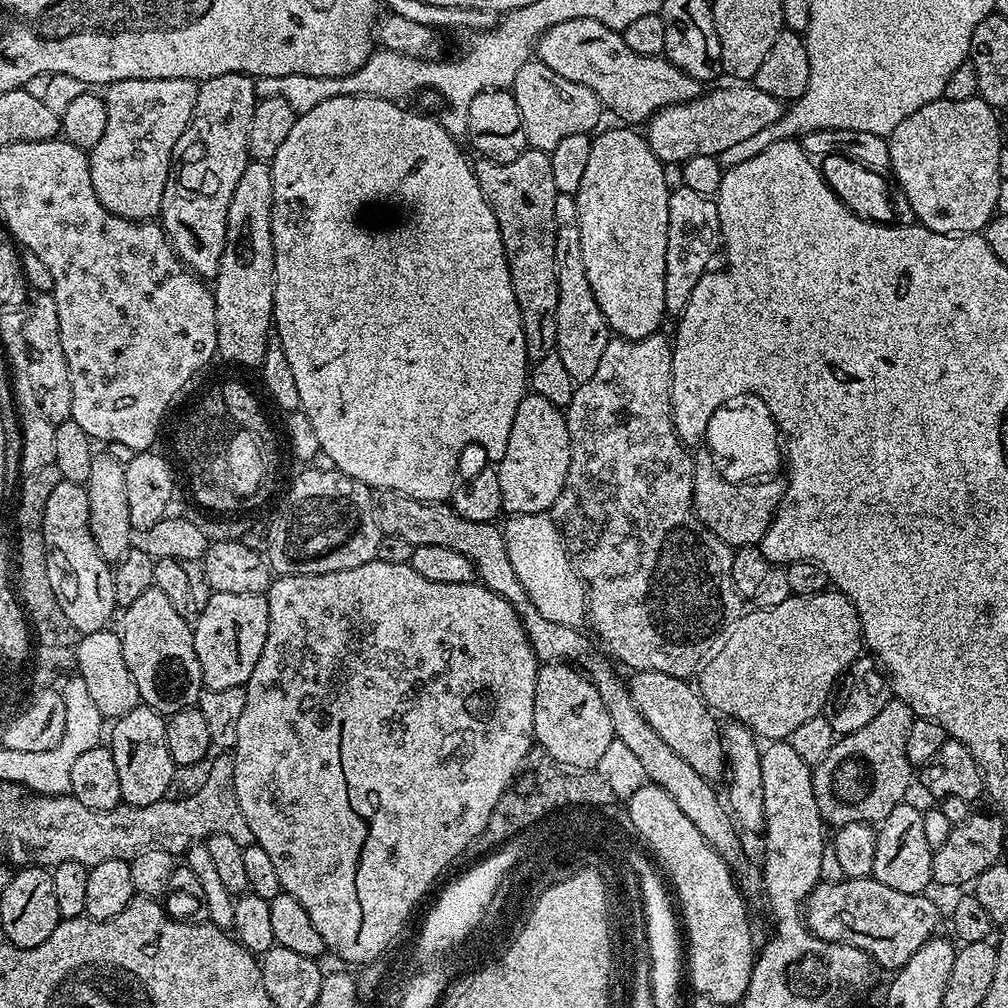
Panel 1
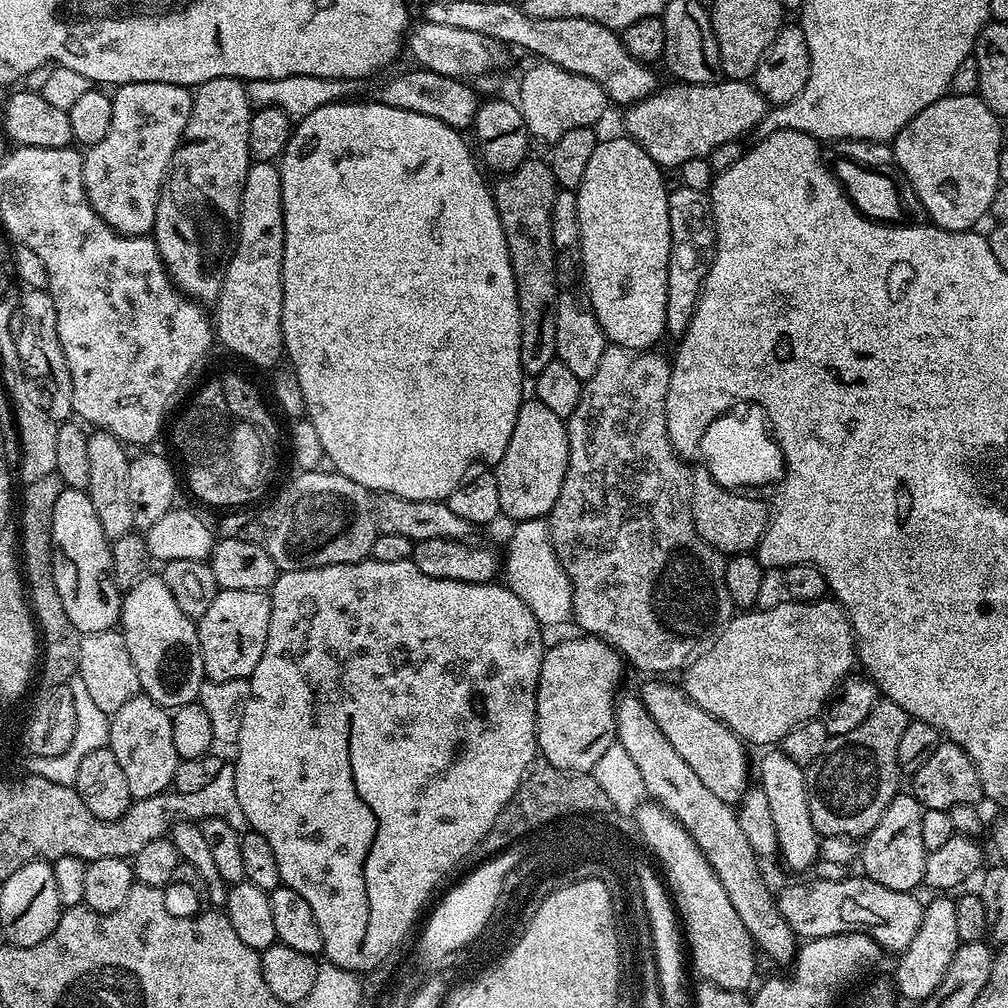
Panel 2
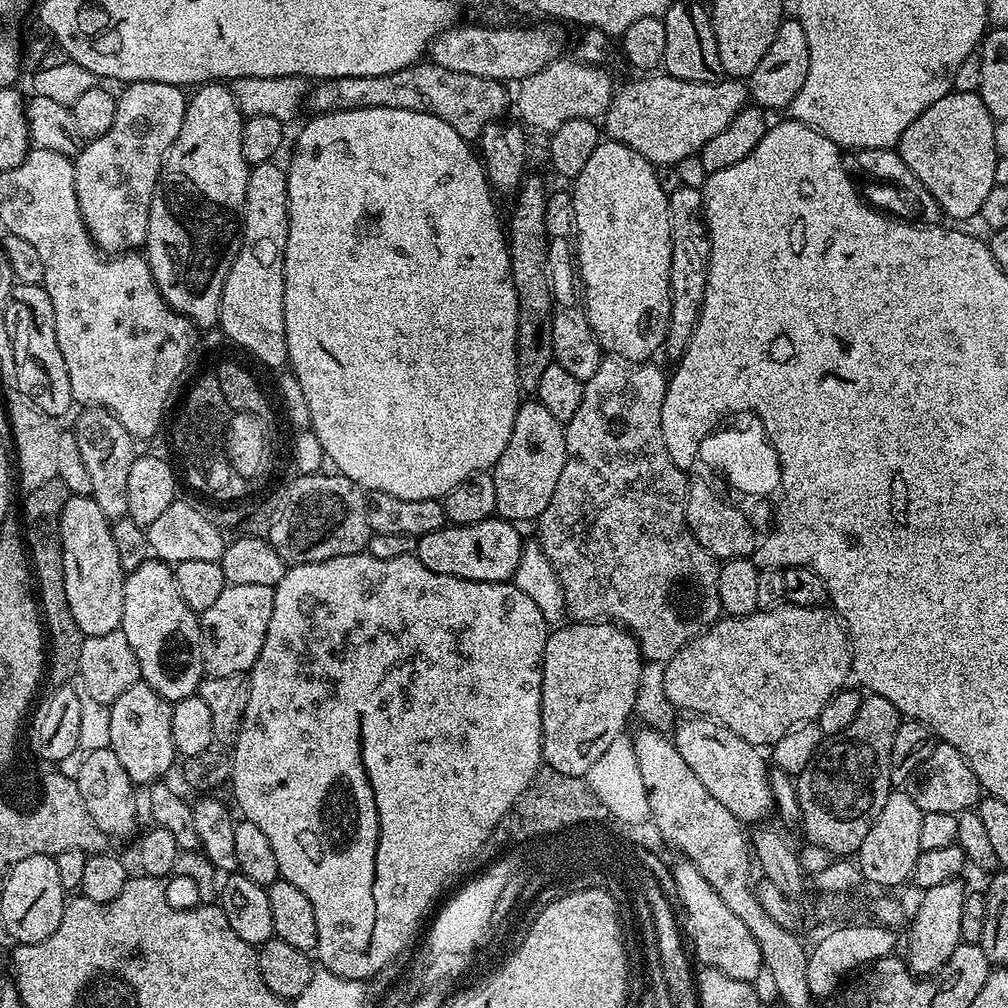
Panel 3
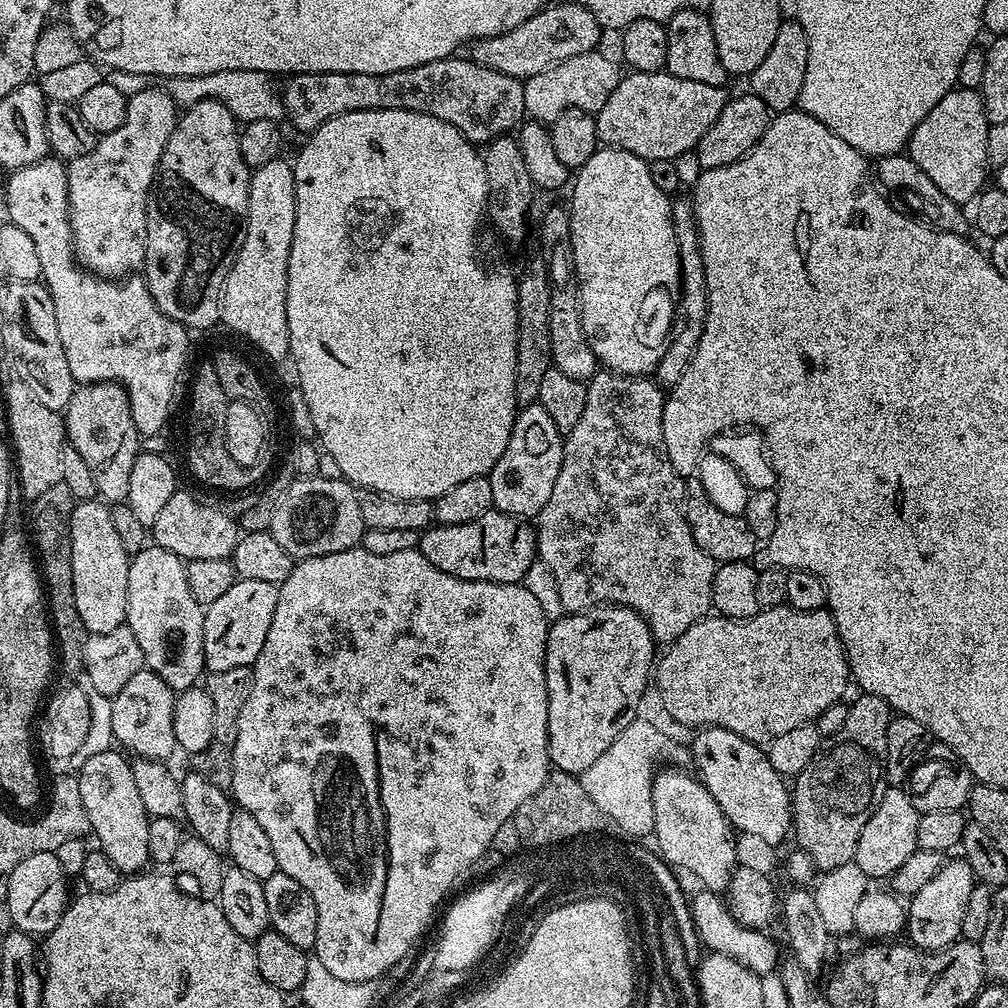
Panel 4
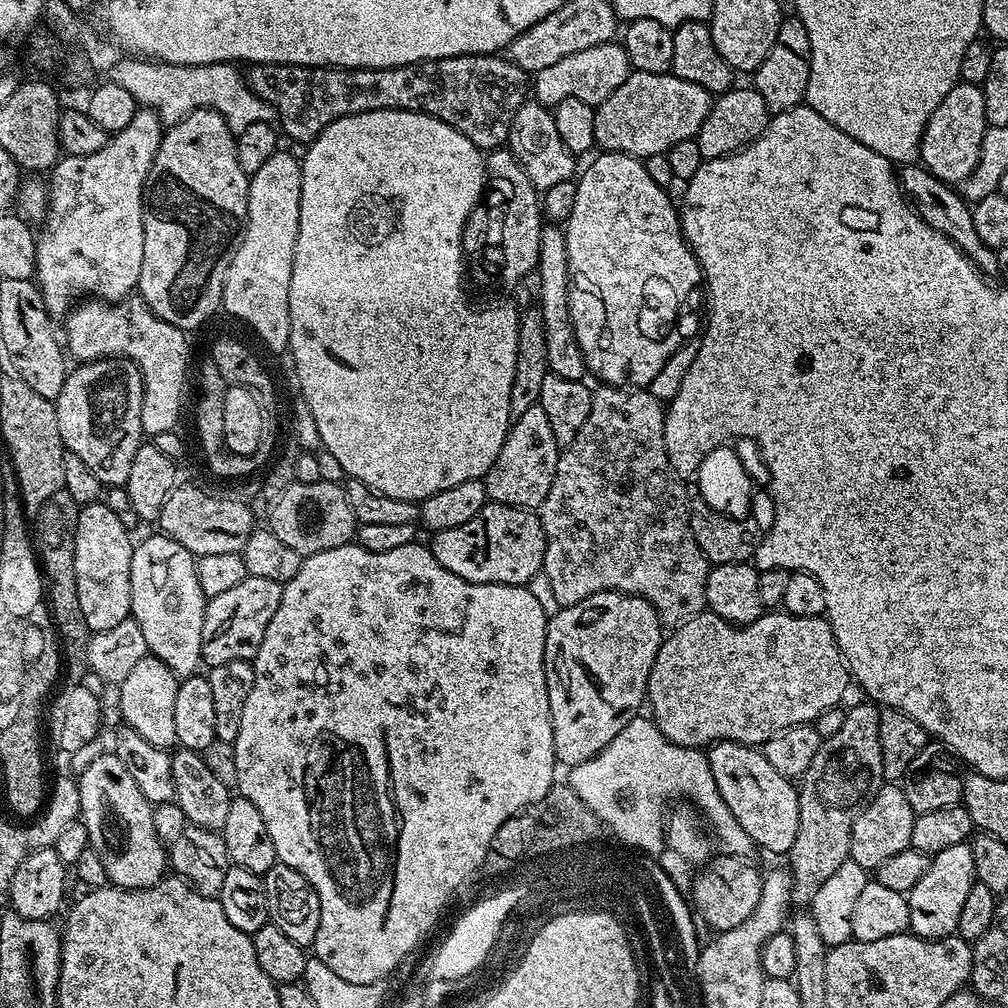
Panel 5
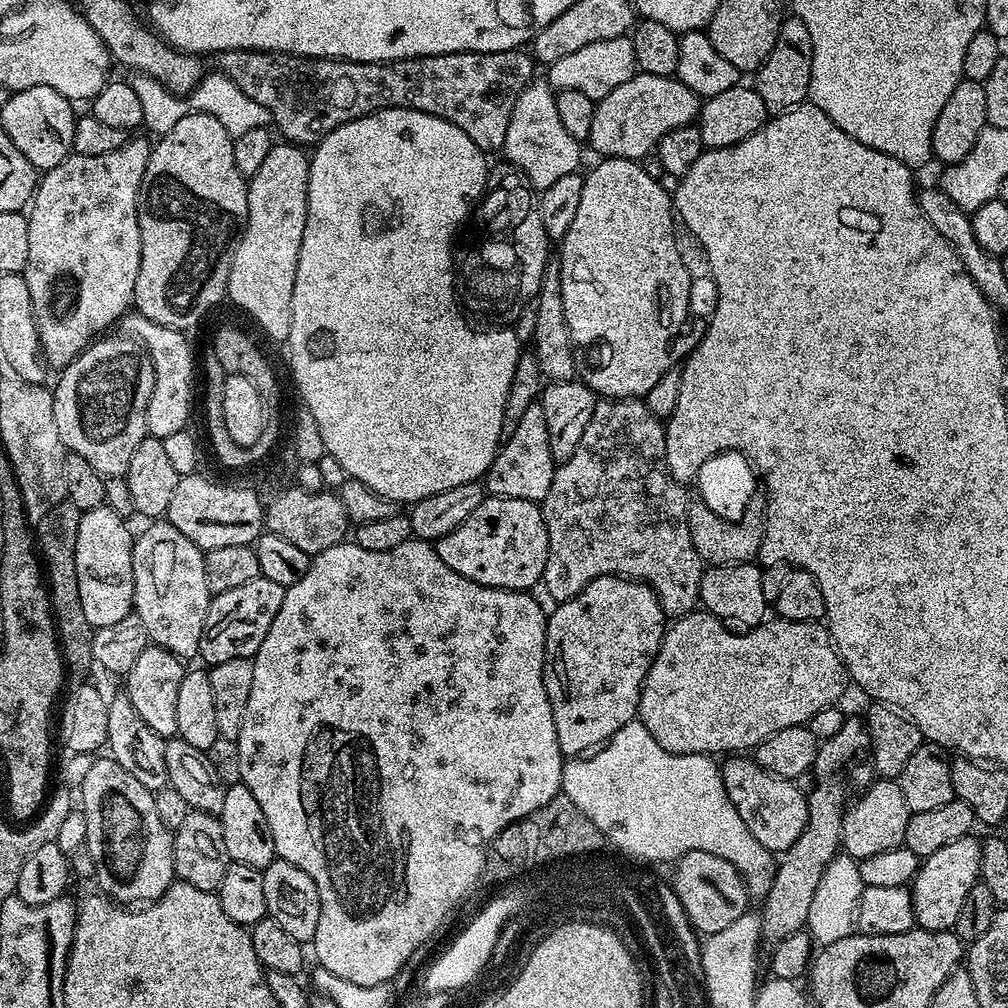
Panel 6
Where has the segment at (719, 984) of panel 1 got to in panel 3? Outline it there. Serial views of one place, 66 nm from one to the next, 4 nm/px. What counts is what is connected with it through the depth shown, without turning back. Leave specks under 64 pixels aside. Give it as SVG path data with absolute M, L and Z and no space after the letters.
M680 858L677 861L677 864L671 865L672 877L676 883L676 900L682 909L686 936L690 941L690 948L695 959L697 961L700 959L699 963L703 967L717 968L730 978L749 982L761 979L764 959L758 950L758 942L754 942L754 934L750 934L750 930L746 930L742 918L737 918L726 907L726 902L722 902L722 898L718 898L718 890L714 890L714 886L710 886L710 882L706 882L706 878L702 878L702 874L689 860Z

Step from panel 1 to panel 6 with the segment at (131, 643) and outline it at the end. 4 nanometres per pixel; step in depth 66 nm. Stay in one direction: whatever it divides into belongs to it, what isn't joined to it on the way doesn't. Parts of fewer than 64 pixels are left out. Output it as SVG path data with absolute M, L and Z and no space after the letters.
M152 522L132 545L134 566L134 615L142 618L149 641L181 658L195 657L200 651L202 630L213 598L206 586L205 549L198 547L182 530L167 522Z

